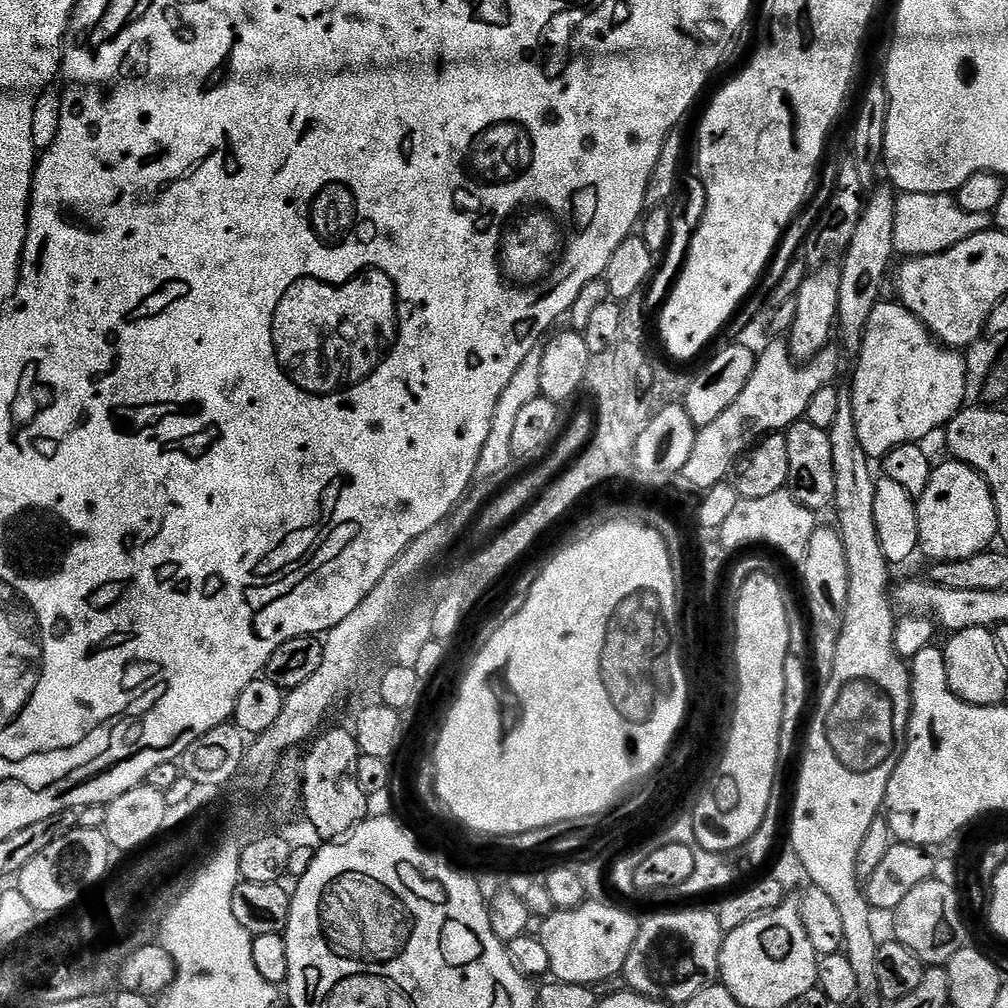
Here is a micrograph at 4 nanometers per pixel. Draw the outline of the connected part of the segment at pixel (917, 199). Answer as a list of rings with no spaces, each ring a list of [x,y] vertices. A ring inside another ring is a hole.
[[[906,192],[897,195],[894,210],[894,246],[904,258],[913,256],[937,256],[952,248],[958,242],[993,227],[992,216],[966,214],[952,194],[914,194]]]

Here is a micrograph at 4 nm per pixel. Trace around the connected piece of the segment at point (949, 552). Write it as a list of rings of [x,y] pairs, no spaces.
[[[951,458],[945,459],[945,464],[937,463],[930,474],[930,482],[926,482],[926,490],[916,500],[918,514],[919,551],[925,552],[932,562],[954,562],[974,558],[974,554],[989,551],[988,544],[998,536],[998,518],[996,503],[988,484],[968,464]]]

